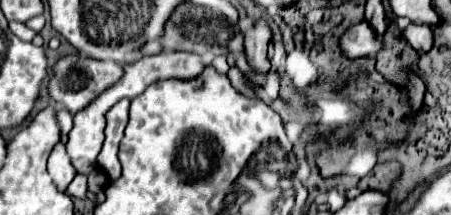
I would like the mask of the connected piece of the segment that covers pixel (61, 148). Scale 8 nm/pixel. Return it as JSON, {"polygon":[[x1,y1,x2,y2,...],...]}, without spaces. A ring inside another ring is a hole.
{"polygon":[[57,144,53,148,53,154,49,156,49,164,47,164,49,176,53,178,55,186,59,192,65,192,67,186,71,184,71,180,75,178,75,170,69,162,69,156,65,152,65,144]]}

